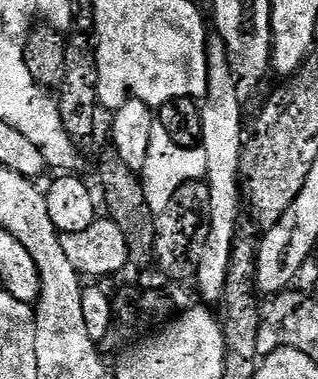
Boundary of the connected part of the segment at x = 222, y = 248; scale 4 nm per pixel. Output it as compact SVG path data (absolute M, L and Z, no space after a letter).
M211 33L207 42L207 92L200 104L202 140L200 146L206 152L206 185L210 192L210 231L199 261L195 283L205 303L219 303L223 299L233 240L240 226L240 157L244 145L242 136L242 109L238 96L237 80L230 68L229 56L222 38Z

